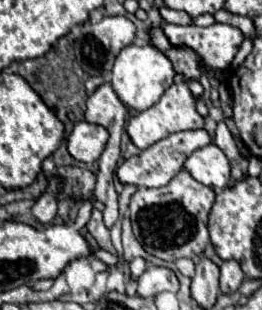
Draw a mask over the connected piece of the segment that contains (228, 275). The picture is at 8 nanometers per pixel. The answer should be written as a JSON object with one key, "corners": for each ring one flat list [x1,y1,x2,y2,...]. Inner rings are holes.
{"corners":[[224,261,220,267,220,293,234,293,244,281,244,273,236,261]]}

